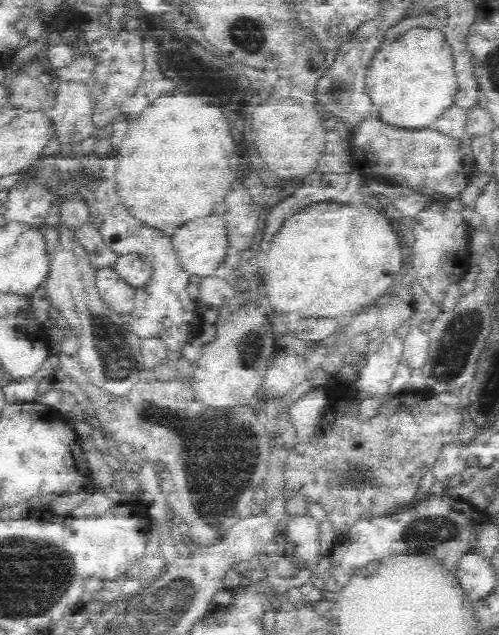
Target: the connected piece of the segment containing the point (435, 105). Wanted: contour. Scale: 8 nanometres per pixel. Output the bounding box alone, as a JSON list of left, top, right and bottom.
[366,27,458,130]

